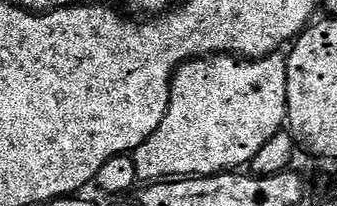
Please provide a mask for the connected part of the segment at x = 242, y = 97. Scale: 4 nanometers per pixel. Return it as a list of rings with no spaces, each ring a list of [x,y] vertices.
[[[270,54],[259,59],[242,59],[236,55],[209,55],[185,62],[172,80],[167,115],[156,132],[133,153],[138,179],[146,183],[176,180],[236,171],[253,158],[287,122],[287,60],[284,55]]]

